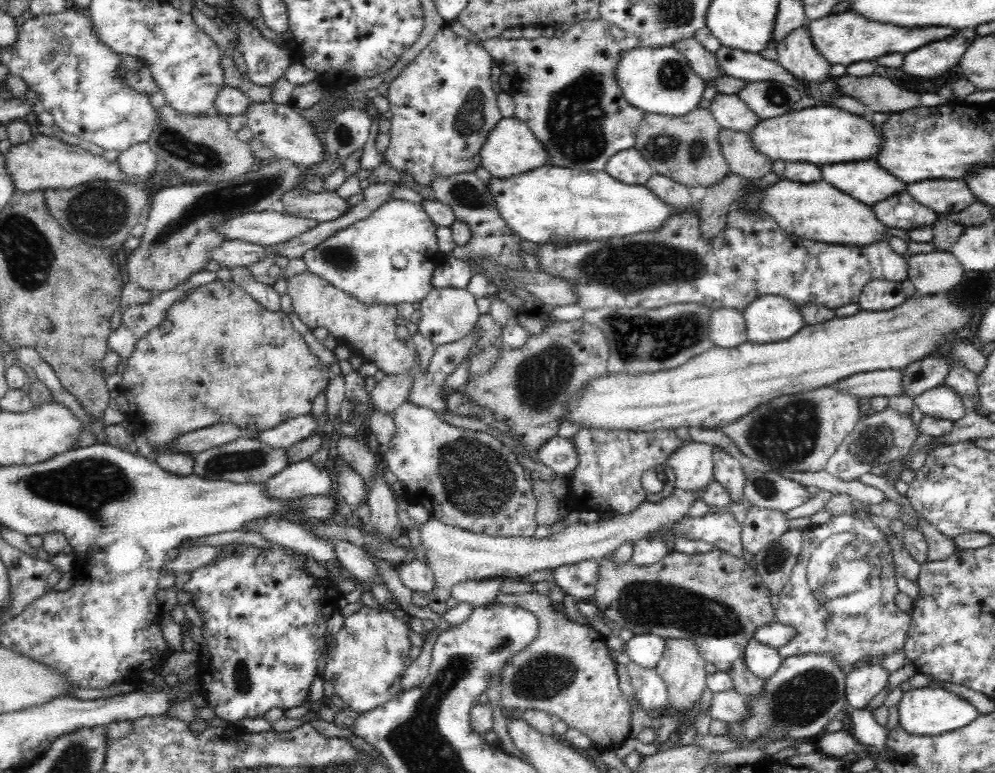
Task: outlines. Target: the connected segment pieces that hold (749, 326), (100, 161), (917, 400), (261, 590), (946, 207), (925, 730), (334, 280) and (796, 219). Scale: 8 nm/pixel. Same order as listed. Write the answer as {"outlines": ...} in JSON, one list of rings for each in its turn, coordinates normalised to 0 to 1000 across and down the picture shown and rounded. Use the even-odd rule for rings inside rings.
{"outlines":[[[[776,382],[764,383],[746,404],[751,440],[772,445],[794,437],[808,422],[802,396],[794,388]]],[[[36,175],[18,188],[12,188],[4,199],[4,216],[8,230],[12,232],[14,246],[33,250],[48,245],[71,245],[94,233],[120,234],[127,237],[117,208],[107,208],[103,202],[91,199],[87,190],[71,189],[56,177]]],[[[953,498],[941,499],[919,514],[919,523],[931,537],[960,547],[972,537],[965,511]]],[[[275,704],[272,713],[260,710],[255,705],[243,705],[232,718],[225,718],[218,726],[215,726],[209,732],[198,735],[197,737],[179,741],[176,749],[176,759],[191,766],[196,776],[193,781],[205,801],[204,823],[205,832],[200,837],[200,851],[197,856],[199,880],[202,882],[202,895],[209,907],[208,916],[217,922],[217,928],[223,929],[227,935],[237,935],[242,929],[258,930],[266,926],[271,918],[278,916],[284,921],[292,916],[299,916],[311,909],[312,887],[316,882],[316,877],[323,873],[324,854],[328,847],[328,836],[331,831],[329,827],[329,807],[336,790],[339,789],[339,779],[341,770],[339,759],[330,749],[322,749],[313,744],[308,744],[304,739],[304,727],[309,724],[309,721],[299,723],[297,718],[293,718],[294,713],[285,710],[281,705]]],[[[933,232],[915,237],[910,246],[921,261],[942,277],[962,277],[982,260],[967,232]]],[[[934,887],[917,890],[912,895],[908,895],[902,916],[902,939],[905,939],[912,950],[923,953],[941,953],[945,950],[958,947],[973,939],[984,926],[981,916],[973,906],[969,906],[969,903],[965,903],[965,900],[953,895],[951,891]]],[[[392,257],[372,282],[342,298],[303,334],[308,339],[310,352],[326,360],[366,395],[411,392],[419,397],[435,375],[434,351],[447,339],[448,331],[440,326],[437,292],[424,270],[424,264]],[[400,330],[410,336],[406,347],[396,344],[396,331]]],[[[790,230],[766,245],[762,274],[770,277],[792,303],[838,317],[871,318],[891,309],[890,294],[879,282],[876,270],[824,232],[806,238]]]]}

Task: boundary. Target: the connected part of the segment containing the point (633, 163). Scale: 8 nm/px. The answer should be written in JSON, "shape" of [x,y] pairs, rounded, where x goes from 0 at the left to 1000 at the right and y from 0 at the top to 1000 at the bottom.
{"shape":[[[637,190],[611,204],[607,220],[619,233],[639,241],[648,241],[657,225],[655,216]]]}

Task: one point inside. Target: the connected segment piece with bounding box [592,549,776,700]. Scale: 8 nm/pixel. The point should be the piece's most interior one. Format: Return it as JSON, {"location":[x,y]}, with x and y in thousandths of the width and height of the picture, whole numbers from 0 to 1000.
{"location":[721,777]}

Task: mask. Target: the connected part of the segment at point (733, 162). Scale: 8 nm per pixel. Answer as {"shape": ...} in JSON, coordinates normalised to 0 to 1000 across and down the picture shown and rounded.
{"shape":[[[730,166],[722,168],[724,194],[731,207],[733,220],[748,230],[758,232],[774,223],[776,208],[768,203],[756,188],[752,172],[740,171]]]}

